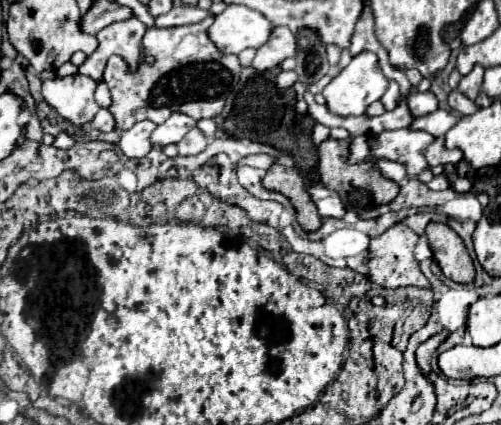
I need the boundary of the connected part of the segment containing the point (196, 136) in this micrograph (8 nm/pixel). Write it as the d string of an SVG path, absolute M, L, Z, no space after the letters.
M199 128L191 130L191 132L177 144L179 156L195 156L195 154L203 152L205 146L207 146L207 138L203 136L203 132L201 132Z

